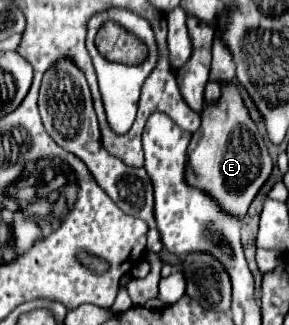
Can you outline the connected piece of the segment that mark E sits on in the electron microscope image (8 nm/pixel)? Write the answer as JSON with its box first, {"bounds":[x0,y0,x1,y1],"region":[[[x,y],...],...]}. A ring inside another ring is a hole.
{"bounds":[187,85,273,219],"region":[[[223,85],[221,89],[223,99],[219,99],[215,107],[203,109],[201,127],[189,143],[187,167],[191,169],[191,175],[187,177],[187,183],[215,199],[225,213],[243,219],[251,201],[269,179],[273,161],[235,85]]]}

